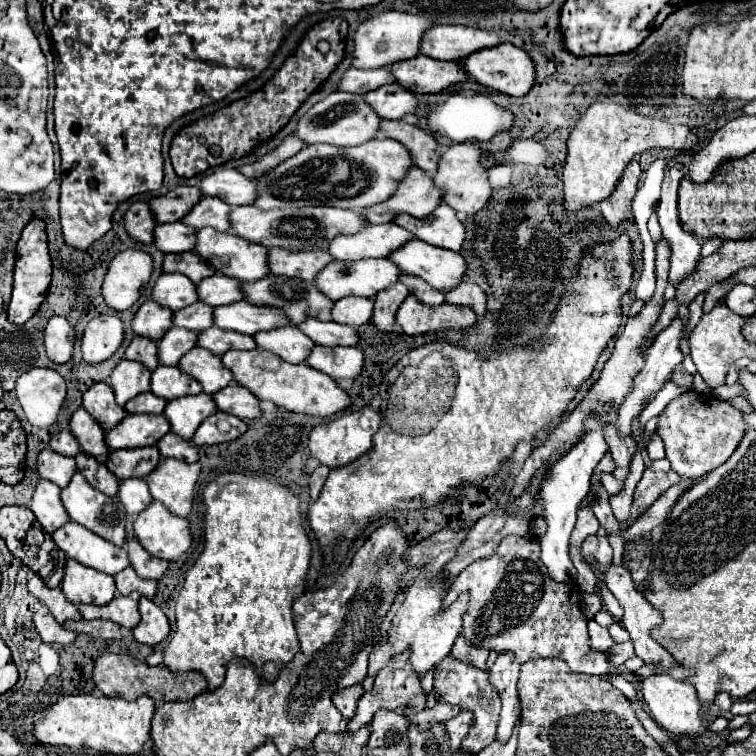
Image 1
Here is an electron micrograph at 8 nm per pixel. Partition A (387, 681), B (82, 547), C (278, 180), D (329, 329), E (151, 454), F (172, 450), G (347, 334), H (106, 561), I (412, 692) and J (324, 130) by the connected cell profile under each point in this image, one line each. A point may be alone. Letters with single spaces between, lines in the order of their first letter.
A I
B H
C
D G
E
F
J

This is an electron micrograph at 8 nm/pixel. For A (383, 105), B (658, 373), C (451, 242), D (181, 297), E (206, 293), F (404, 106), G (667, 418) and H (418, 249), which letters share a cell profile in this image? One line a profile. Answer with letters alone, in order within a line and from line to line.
A F
B
C
D
E
G
H

